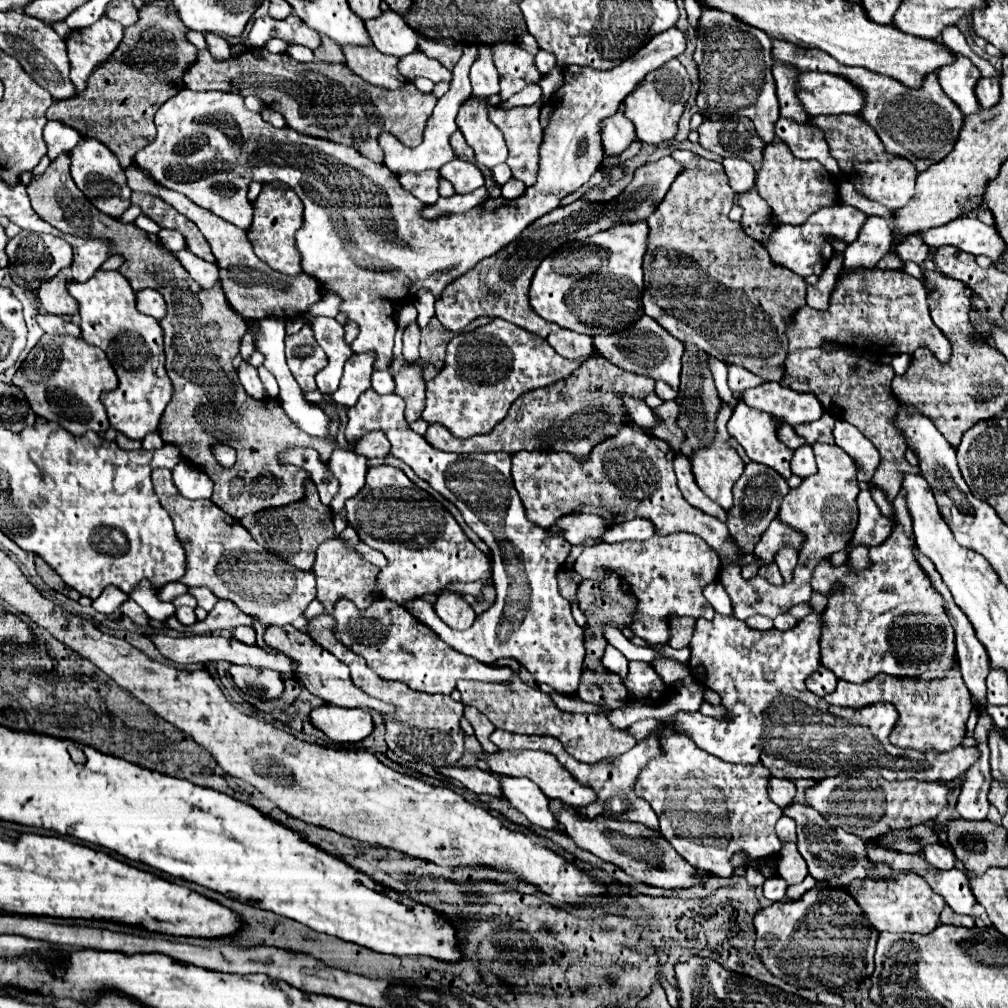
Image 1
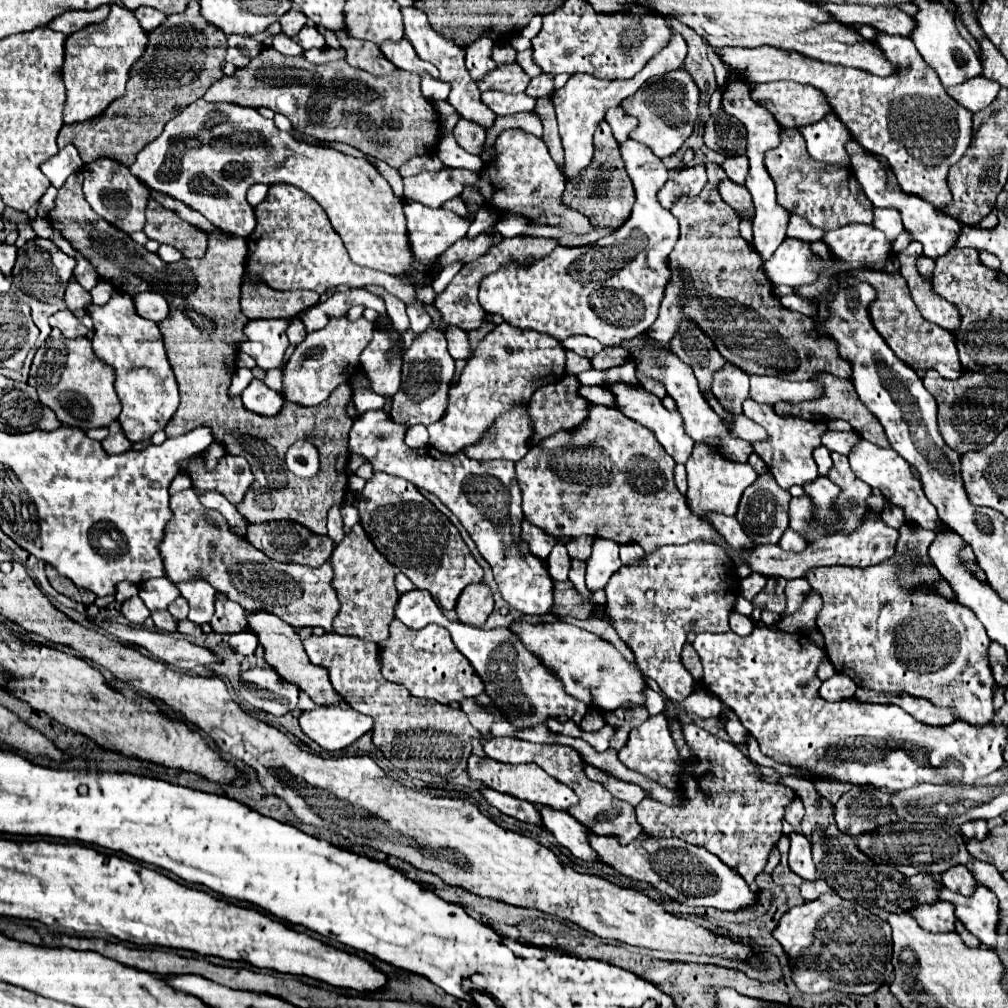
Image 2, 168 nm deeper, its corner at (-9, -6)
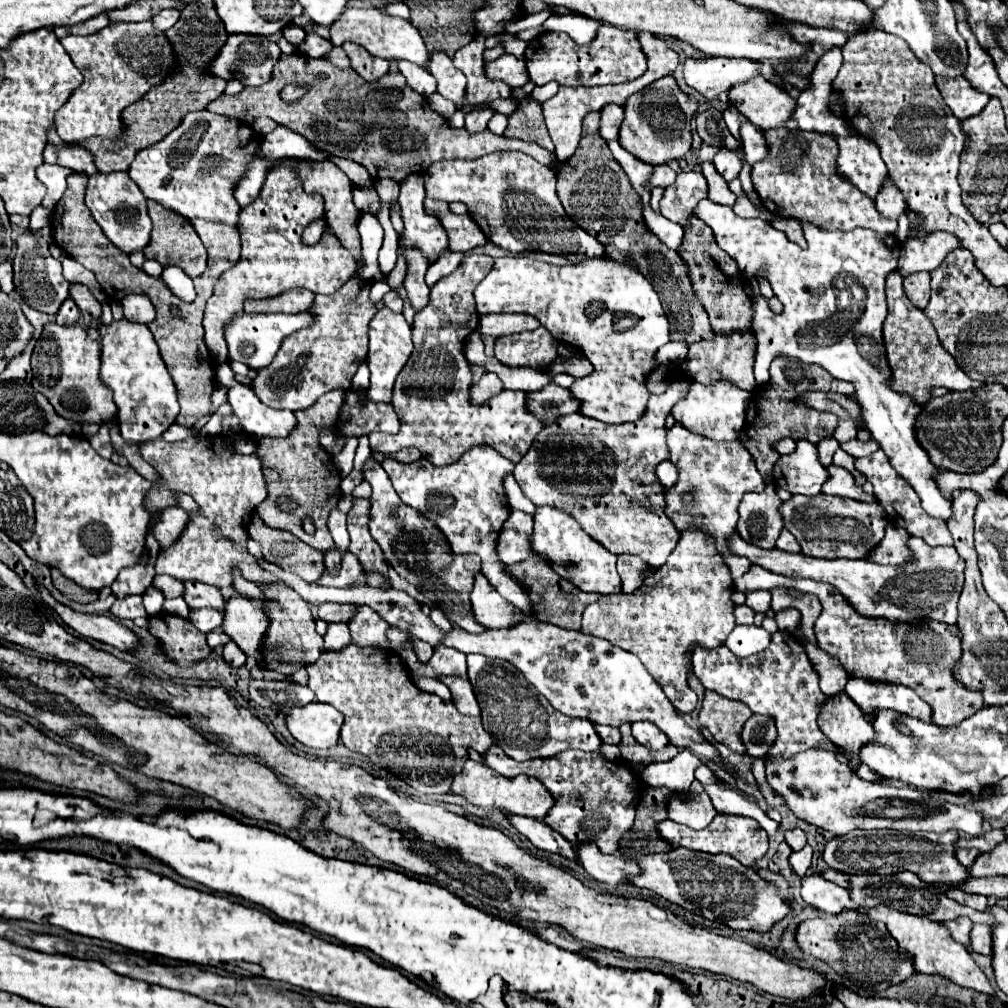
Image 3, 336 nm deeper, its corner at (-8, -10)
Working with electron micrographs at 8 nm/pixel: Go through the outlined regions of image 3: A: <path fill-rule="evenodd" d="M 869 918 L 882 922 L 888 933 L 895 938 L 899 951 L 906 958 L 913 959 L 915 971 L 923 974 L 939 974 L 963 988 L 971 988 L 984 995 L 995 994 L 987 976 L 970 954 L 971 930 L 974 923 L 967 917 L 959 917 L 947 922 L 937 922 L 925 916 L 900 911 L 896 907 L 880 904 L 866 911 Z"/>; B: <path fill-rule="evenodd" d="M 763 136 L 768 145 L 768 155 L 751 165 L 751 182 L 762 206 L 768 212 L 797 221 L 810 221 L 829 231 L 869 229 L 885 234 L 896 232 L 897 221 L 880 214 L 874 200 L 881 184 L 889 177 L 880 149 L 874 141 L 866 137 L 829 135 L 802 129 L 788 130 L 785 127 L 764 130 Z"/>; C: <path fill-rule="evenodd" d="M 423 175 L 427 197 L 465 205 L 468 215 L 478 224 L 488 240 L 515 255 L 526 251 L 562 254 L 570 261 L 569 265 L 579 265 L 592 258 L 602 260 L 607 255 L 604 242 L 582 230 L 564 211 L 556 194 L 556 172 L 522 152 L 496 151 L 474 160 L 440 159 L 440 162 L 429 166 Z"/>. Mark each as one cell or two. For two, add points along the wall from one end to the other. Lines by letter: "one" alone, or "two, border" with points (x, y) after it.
A: two, border (943, 923), (959, 943), (969, 948)
B: two, border (833, 135), (832, 137), (836, 143), (836, 174), (873, 200)
C: one

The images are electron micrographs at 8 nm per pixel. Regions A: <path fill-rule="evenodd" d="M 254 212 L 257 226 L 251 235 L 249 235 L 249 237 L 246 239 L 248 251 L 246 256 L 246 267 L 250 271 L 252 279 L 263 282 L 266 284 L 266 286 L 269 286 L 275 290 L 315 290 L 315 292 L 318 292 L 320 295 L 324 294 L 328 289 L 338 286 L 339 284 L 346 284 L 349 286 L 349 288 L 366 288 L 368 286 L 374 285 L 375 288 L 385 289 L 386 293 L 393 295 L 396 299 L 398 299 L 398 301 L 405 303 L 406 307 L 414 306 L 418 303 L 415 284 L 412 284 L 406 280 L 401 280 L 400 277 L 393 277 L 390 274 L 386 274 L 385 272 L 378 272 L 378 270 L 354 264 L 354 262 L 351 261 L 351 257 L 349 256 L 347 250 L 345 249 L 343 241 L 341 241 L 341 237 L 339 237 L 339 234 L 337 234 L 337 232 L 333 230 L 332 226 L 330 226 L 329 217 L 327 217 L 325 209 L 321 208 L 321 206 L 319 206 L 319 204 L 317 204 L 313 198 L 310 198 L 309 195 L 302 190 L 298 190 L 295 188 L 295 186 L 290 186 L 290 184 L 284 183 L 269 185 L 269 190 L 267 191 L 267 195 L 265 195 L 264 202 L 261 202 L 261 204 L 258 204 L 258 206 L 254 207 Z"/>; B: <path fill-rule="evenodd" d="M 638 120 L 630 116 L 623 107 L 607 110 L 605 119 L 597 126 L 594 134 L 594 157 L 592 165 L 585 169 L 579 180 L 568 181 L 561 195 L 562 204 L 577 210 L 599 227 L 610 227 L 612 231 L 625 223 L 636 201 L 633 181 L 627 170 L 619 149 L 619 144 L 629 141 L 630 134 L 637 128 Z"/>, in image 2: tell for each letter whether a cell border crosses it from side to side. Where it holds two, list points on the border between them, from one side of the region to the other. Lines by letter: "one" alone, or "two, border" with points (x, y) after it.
A: one
B: two, border (604, 121), (612, 132), (619, 143)

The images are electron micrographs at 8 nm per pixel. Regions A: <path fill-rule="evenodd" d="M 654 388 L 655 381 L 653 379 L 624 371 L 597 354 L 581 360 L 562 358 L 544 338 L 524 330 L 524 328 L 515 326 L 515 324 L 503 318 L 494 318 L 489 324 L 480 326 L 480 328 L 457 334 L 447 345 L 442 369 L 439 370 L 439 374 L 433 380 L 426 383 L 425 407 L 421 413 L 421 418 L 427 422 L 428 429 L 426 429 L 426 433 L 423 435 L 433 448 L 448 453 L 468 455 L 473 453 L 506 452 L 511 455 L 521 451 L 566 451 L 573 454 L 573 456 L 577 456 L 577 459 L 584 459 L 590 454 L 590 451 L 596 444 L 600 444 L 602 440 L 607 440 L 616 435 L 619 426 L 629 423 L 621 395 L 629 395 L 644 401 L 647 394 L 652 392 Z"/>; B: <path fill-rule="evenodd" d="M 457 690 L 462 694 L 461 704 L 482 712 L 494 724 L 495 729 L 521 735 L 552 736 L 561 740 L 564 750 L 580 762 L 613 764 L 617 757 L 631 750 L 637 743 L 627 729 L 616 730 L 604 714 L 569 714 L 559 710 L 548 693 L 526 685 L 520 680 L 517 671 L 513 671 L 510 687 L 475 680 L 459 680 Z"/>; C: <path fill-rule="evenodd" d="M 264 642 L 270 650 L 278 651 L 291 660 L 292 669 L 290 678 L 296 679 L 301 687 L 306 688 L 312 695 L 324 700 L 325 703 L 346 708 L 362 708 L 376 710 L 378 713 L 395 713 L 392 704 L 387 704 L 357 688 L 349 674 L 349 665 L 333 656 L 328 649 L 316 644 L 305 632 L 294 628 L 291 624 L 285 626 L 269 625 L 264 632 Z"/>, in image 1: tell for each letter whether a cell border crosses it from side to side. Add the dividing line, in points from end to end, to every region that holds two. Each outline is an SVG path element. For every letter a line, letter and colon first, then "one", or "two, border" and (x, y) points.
A: two, border (588, 359), (554, 383), (525, 391), (486, 434), (460, 438), (442, 424), (428, 425)
B: one
C: one

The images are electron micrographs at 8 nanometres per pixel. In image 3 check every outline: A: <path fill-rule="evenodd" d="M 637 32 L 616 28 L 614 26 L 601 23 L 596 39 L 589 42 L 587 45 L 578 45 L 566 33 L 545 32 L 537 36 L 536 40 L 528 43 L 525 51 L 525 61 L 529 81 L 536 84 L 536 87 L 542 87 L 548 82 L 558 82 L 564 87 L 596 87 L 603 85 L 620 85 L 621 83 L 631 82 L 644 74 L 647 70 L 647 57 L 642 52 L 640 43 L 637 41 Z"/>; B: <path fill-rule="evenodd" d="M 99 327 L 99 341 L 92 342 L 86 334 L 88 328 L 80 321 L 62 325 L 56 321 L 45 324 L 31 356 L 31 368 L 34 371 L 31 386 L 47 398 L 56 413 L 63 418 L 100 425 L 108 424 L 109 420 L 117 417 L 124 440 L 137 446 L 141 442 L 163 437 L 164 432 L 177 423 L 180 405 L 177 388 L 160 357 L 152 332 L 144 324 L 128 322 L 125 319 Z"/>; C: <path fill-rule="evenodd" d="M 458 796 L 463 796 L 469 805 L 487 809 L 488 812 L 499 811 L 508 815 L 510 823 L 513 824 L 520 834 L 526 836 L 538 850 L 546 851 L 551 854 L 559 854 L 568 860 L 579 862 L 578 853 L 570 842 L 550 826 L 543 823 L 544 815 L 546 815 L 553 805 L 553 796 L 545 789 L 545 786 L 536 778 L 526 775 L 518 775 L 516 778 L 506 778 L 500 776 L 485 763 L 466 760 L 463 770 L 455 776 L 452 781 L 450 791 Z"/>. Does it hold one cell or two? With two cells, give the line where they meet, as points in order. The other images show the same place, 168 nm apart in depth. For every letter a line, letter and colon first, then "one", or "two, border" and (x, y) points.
A: one
B: two, border (99, 341), (99, 377), (112, 392), (116, 416)
C: two, border (508, 815), (515, 813), (542, 820)

